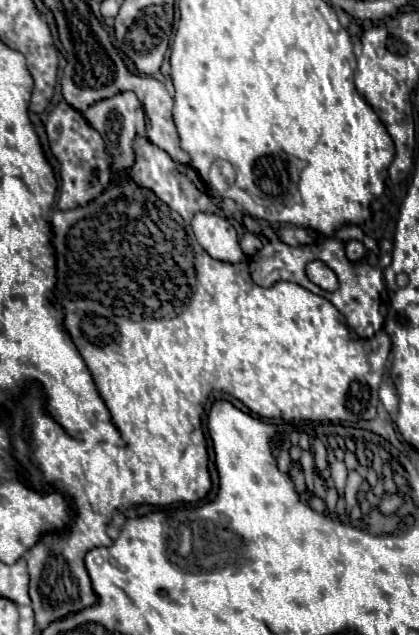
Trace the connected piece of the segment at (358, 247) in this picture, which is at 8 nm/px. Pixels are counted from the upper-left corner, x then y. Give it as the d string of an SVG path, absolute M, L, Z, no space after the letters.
M350 240L350 242L346 242L346 252L348 252L350 260L360 260L366 256L366 247L362 242Z

